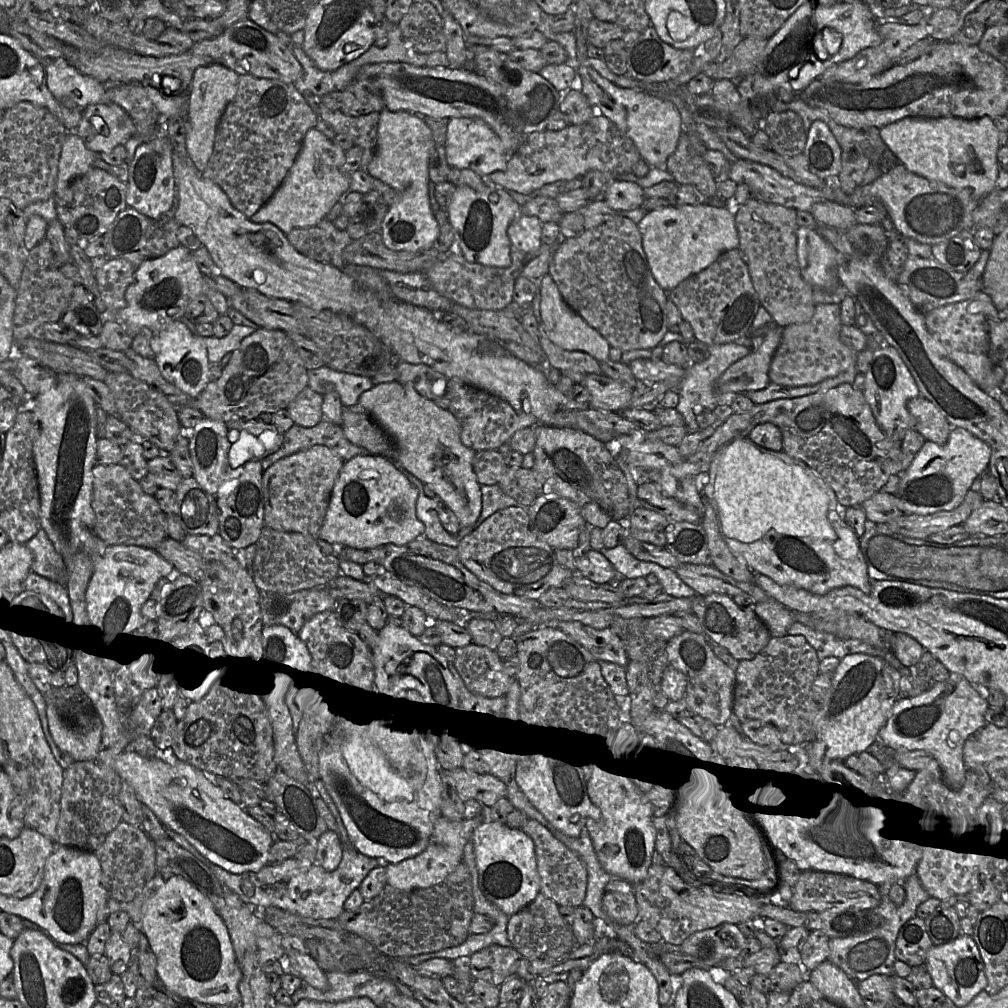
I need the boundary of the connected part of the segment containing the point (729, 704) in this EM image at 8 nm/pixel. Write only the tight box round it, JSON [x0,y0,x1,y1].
[666,630,735,727]

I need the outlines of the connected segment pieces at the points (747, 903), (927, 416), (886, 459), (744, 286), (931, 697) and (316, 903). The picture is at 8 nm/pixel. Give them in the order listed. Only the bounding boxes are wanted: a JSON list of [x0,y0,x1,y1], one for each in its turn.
[[633,865,777,946],[907,396,953,445],[687,383,901,507],[667,248,761,347],[878,674,989,792],[166,828,379,919]]

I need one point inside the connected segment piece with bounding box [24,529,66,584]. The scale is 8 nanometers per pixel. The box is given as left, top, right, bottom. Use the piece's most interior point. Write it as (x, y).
(47, 563)

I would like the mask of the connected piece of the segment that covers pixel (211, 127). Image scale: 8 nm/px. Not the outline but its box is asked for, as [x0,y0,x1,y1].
[186,64,239,172]

